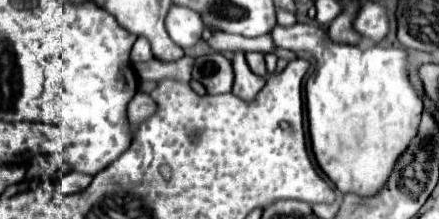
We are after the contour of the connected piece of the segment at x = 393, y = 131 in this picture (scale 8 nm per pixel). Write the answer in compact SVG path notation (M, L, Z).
M293 24L293 26L275 26L273 44L285 50L307 50L316 58L314 82L305 84L307 96L307 120L311 134L311 148L319 168L327 174L327 178L335 184L341 194L353 192L359 196L373 196L385 186L389 180L389 172L393 172L393 164L397 164L397 156L405 152L409 140L417 136L417 128L423 114L423 102L413 90L407 78L407 52L403 48L381 48L373 46L367 52L357 46L335 44L329 36L313 24Z

